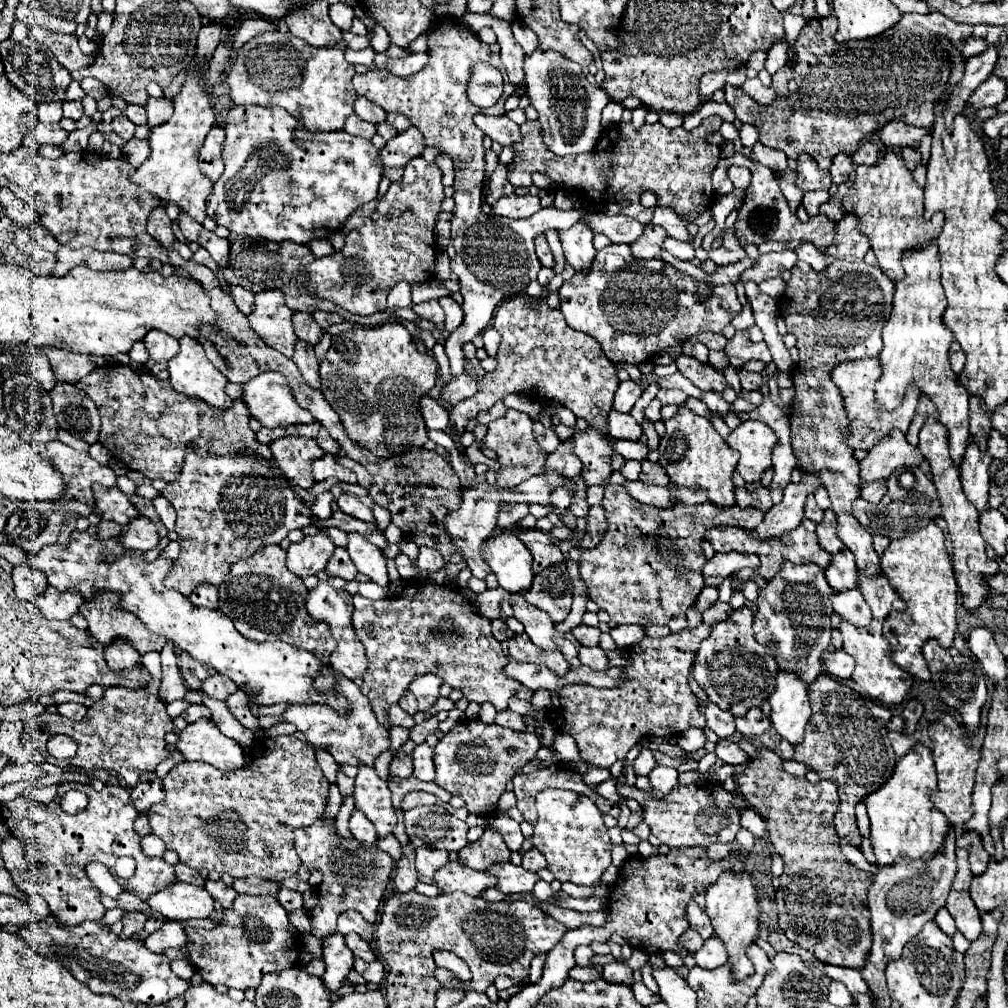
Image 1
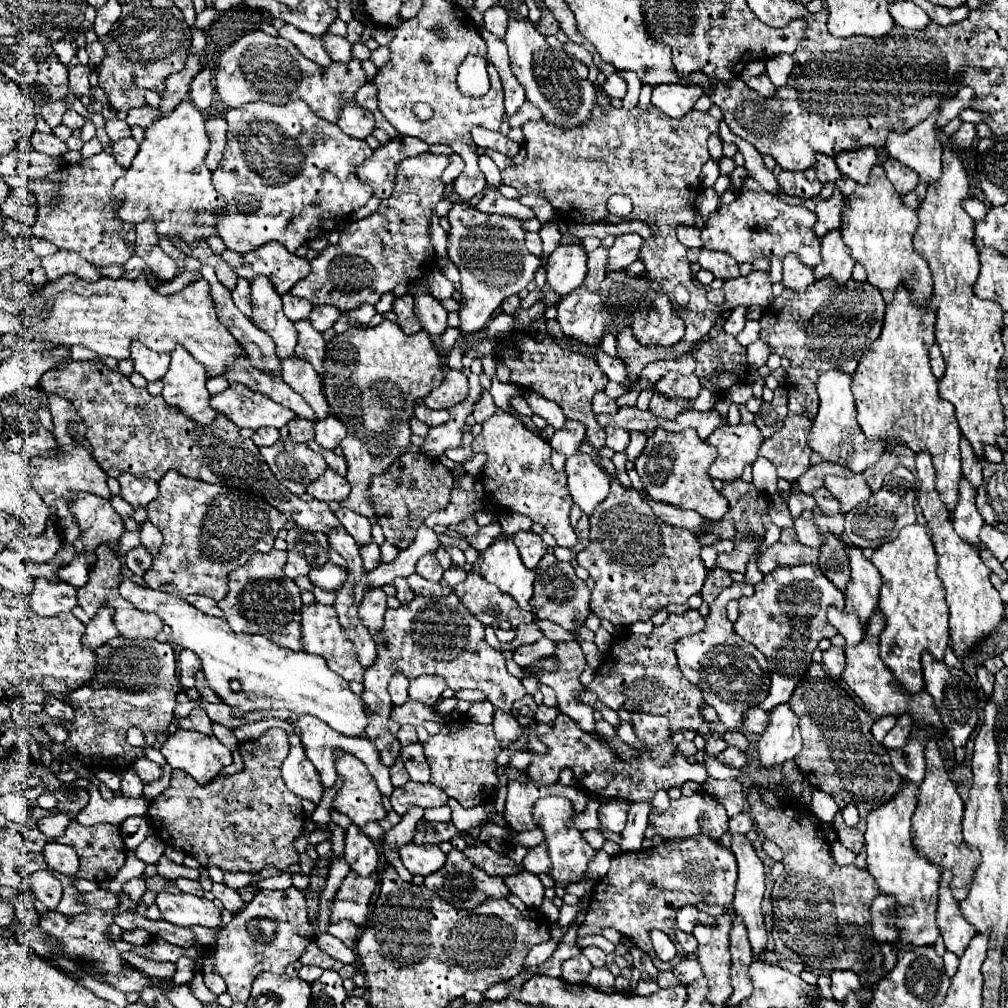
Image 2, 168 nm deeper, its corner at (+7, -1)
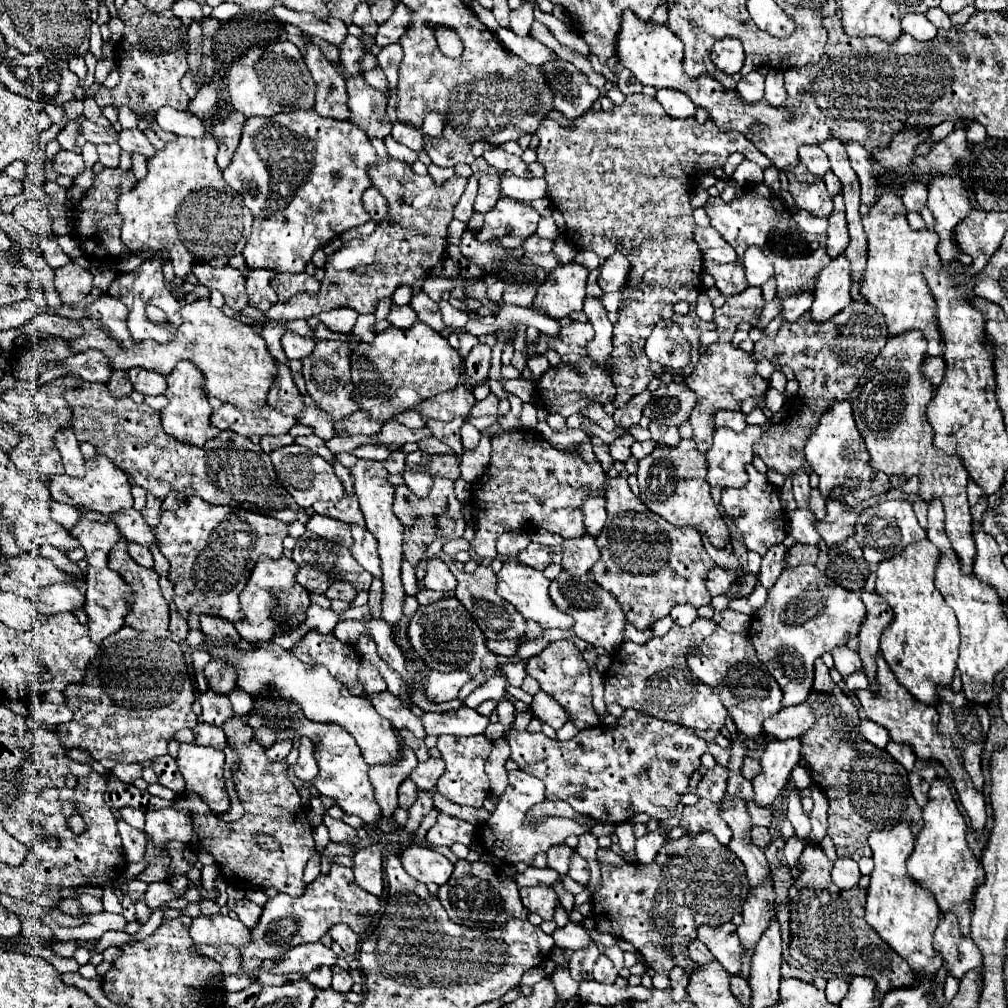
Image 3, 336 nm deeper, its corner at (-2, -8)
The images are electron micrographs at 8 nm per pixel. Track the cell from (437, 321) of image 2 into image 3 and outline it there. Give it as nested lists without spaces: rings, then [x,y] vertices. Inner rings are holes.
[[[418,292],[412,296],[412,302],[410,302],[410,308],[416,310],[416,316],[420,322],[432,326],[436,332],[442,332],[444,330],[444,322],[442,322],[442,314],[440,314],[440,308],[438,304],[424,292]]]

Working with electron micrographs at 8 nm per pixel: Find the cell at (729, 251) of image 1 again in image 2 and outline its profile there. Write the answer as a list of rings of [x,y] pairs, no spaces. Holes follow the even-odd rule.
[[[701,249],[697,263],[703,269],[709,269],[719,279],[733,279],[733,277],[739,275],[739,263],[731,255],[725,255],[723,251]]]

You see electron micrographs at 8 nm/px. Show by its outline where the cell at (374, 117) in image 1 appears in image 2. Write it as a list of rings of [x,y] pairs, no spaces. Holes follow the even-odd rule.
[[[365,83],[361,87],[361,91],[357,91],[355,95],[355,103],[367,111],[377,111],[377,89],[371,83]]]

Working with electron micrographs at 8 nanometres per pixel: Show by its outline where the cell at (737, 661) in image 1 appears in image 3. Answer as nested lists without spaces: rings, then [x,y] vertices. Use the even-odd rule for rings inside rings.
[[[718,626],[714,634],[702,642],[700,654],[688,654],[688,666],[702,684],[710,686],[720,696],[722,704],[738,726],[738,732],[744,736],[760,736],[762,722],[782,710],[782,690],[778,682],[766,672],[764,664],[758,662],[746,634],[730,634]],[[754,670],[760,674],[758,680],[762,682],[754,678]]]

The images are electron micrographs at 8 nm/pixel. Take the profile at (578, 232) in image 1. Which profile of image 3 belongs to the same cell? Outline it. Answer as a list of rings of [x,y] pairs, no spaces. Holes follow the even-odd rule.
[[[580,264],[554,268],[538,288],[532,306],[554,320],[562,320],[576,310],[582,310],[586,298],[588,270]]]

